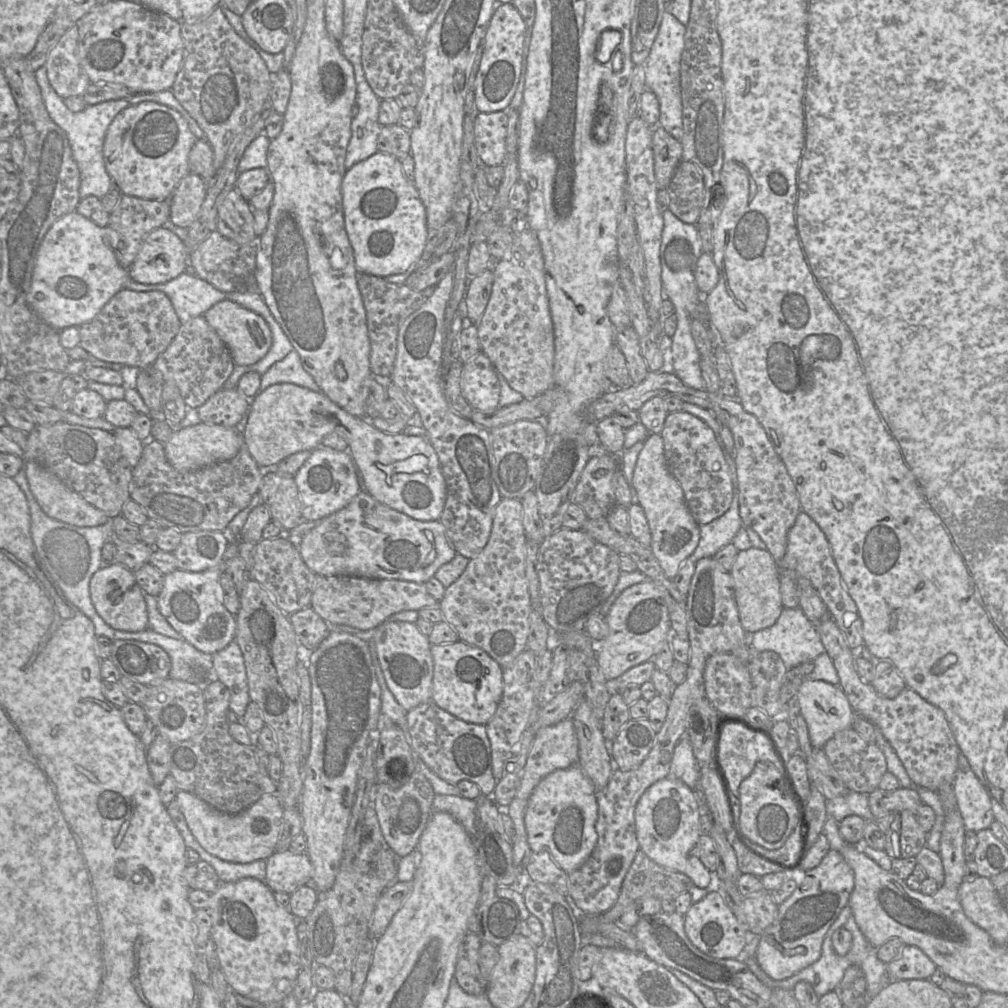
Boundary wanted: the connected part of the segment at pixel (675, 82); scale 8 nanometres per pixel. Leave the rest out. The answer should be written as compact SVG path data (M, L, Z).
M664 11L658 33L644 64L646 89L654 92L659 101L659 124L680 142L683 137L680 63L685 45L685 31L686 26L670 12Z

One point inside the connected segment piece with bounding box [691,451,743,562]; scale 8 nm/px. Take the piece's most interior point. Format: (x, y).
(721, 531)

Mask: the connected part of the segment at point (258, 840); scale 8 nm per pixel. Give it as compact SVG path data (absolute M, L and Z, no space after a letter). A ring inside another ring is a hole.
M178 790L176 801L192 835L211 855L229 862L267 860L275 852L282 826L283 806L276 793L264 794L238 814L220 812L196 795Z

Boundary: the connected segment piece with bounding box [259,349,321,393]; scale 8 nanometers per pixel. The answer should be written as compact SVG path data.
M293 349L284 359L273 364L260 381L259 393L269 386L280 383L291 383L311 391L321 392L313 377L305 371L298 352Z

